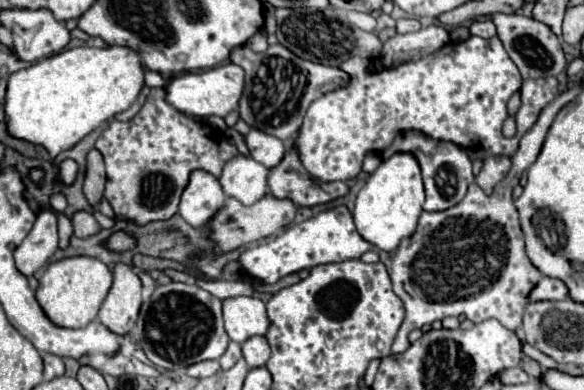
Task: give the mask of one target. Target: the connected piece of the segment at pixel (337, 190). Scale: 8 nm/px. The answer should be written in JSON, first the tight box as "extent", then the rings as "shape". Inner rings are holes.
{"extent":[267,145,349,207],"shape":[[[295,145],[283,155],[281,163],[269,169],[269,179],[267,179],[271,195],[283,199],[293,199],[295,205],[301,207],[313,207],[321,205],[327,201],[333,201],[337,197],[343,197],[349,187],[345,181],[317,181],[313,179],[305,167],[301,165],[299,153]]]}

